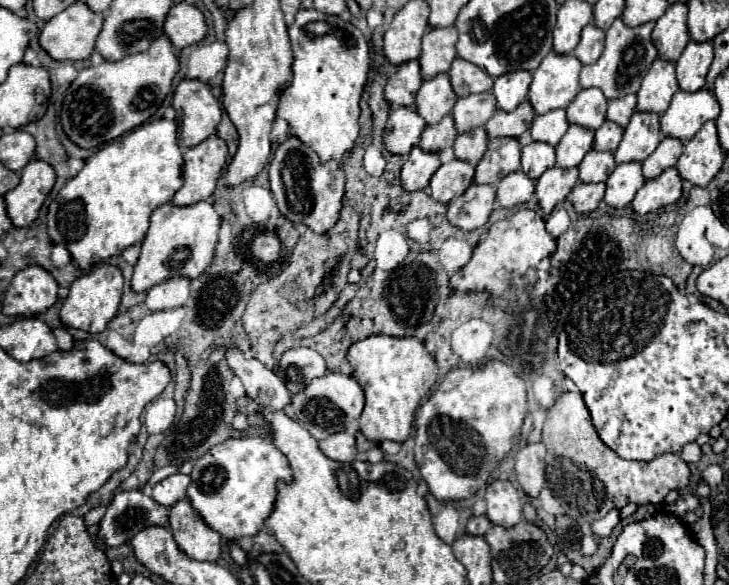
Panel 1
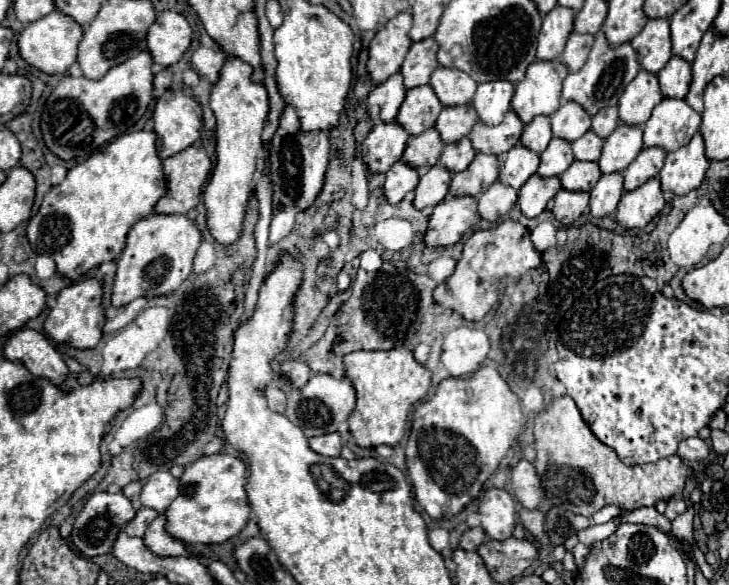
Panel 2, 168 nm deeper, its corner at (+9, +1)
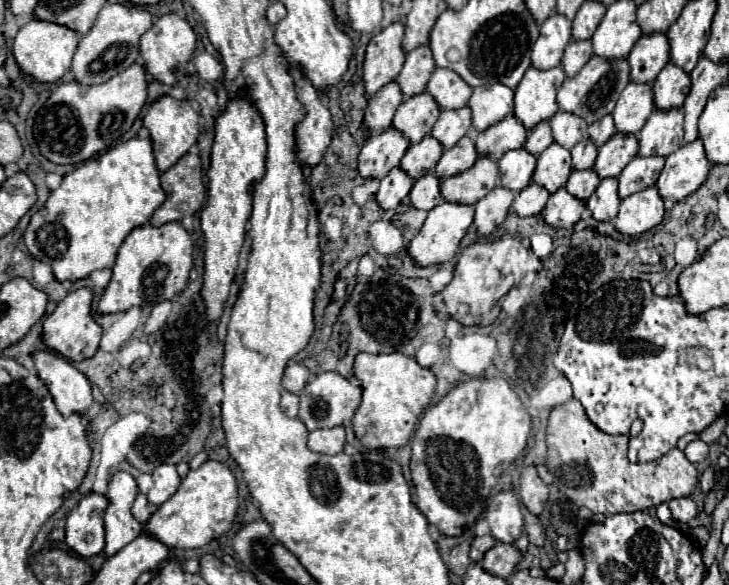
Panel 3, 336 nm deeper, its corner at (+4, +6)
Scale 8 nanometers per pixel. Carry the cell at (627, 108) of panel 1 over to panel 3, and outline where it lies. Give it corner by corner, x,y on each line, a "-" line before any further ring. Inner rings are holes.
604,116
602,120
588,126
588,138
600,148
604,142
608,142
614,136
614,120
612,116

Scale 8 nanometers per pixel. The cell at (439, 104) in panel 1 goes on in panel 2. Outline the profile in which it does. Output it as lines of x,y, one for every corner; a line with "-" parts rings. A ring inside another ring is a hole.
431,85
413,87
407,91
407,97
397,115
397,123
403,125
409,135
421,135
435,125
441,109
443,103
437,99

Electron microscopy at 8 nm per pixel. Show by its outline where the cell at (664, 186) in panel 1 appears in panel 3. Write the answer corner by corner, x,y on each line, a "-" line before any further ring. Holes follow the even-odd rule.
650,186
638,194
632,194
620,202
620,212
616,216
616,230
626,236
640,236
662,222
664,202
656,190

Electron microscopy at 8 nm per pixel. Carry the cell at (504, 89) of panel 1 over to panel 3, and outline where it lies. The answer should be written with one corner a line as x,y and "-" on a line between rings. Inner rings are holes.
490,84
474,88
468,108
472,110
472,126
482,132
514,110
514,90
504,84

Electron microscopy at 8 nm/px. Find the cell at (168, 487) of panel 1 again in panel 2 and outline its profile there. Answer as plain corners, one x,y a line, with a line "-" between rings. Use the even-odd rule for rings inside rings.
157,471
143,485
139,501
143,507
151,507
163,513
177,495
179,495
179,479
175,479
169,471

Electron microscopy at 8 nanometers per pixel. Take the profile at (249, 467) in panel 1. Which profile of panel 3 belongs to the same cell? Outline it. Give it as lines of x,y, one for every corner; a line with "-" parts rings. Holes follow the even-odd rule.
204,462
198,470
190,470
180,482
174,496
170,496
144,526
144,534
166,544
168,548
200,548
216,536
230,530
238,512
238,488
236,478
228,466
220,462

